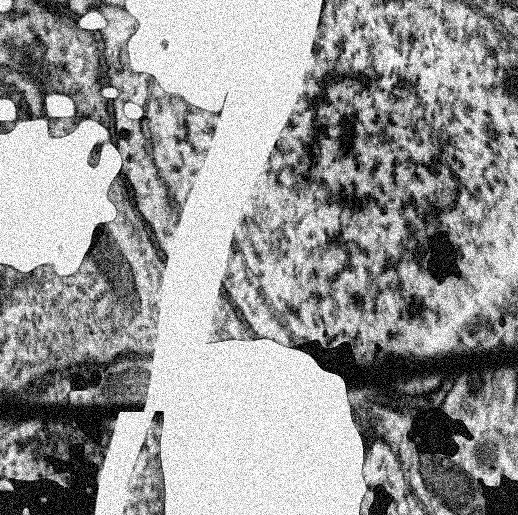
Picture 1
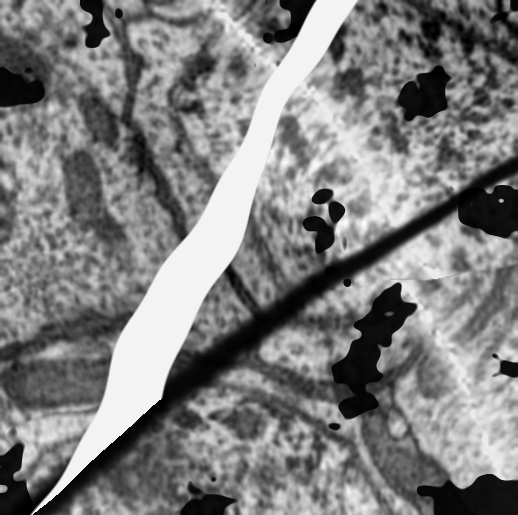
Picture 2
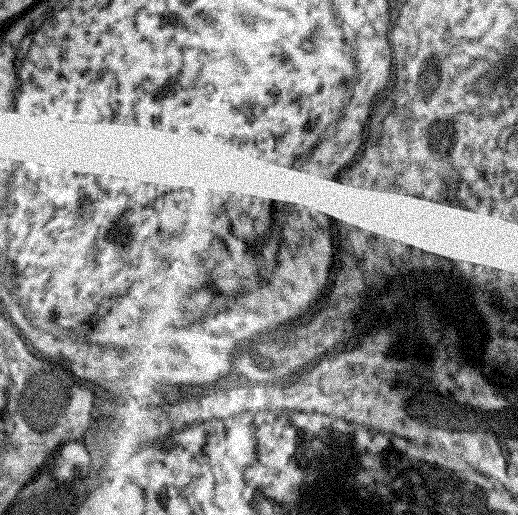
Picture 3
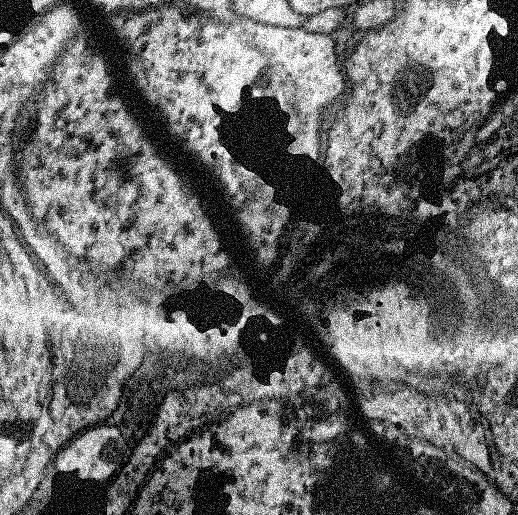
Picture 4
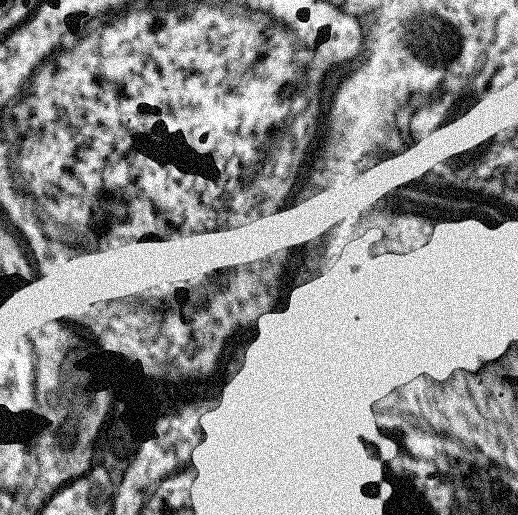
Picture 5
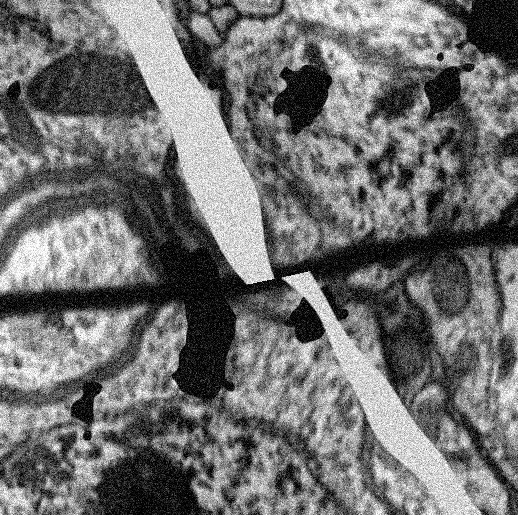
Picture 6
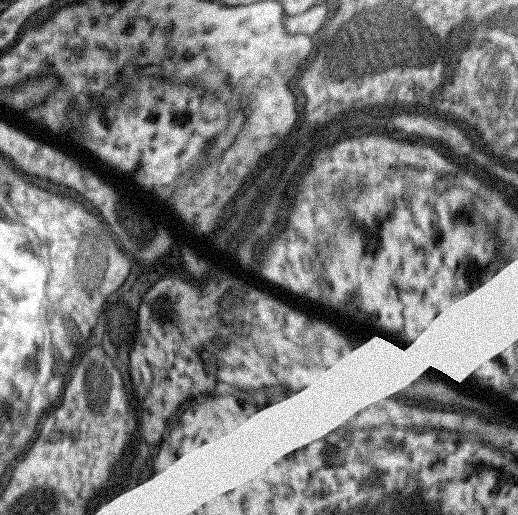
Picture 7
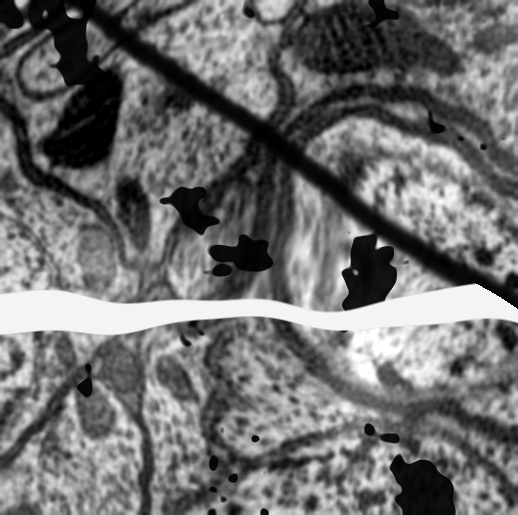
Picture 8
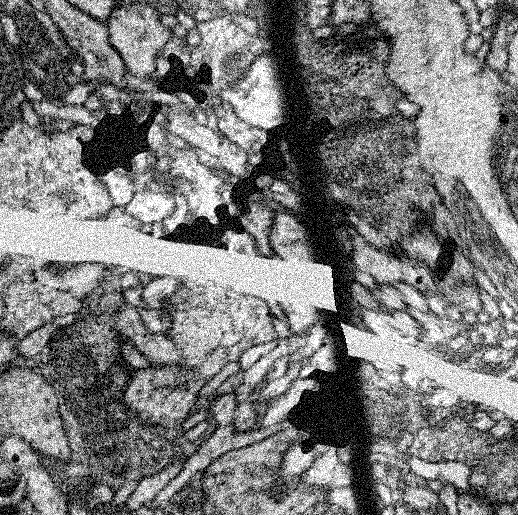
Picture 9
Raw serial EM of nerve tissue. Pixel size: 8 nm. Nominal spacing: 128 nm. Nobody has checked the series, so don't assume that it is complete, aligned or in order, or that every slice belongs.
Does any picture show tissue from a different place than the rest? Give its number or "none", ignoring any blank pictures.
9

